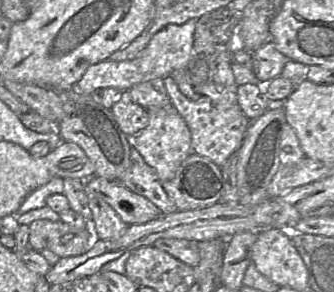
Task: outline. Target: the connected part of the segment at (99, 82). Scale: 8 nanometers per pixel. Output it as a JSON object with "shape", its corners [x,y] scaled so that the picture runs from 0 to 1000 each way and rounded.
{"shape":[[[590,65],[545,82],[503,82],[458,120],[440,161],[410,195],[377,209],[326,202],[272,223],[246,267],[219,291],[234,322],[272,325],[296,301],[341,298],[359,312],[389,308],[401,291],[467,267],[494,267],[533,236],[563,236],[578,205],[578,140]]]}

